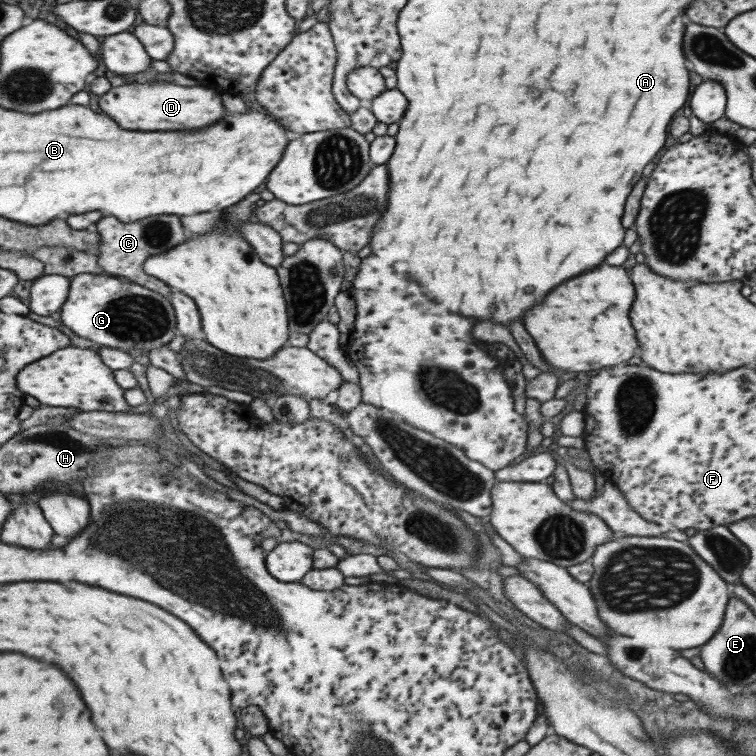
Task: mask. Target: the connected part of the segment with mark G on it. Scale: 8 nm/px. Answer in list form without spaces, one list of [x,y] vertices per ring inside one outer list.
[[[107,273],[75,274],[69,278],[68,296],[60,308],[60,322],[96,346],[148,351],[167,344],[176,334],[173,307],[167,297],[125,277]]]

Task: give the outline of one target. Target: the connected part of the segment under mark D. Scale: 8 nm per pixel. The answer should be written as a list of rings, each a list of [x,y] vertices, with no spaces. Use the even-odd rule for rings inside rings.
[[[141,83],[115,86],[107,94],[99,96],[99,110],[109,116],[123,130],[191,130],[209,126],[227,114],[221,106],[219,93],[208,86],[180,86],[173,83]]]

